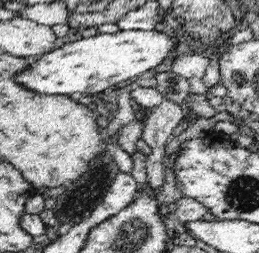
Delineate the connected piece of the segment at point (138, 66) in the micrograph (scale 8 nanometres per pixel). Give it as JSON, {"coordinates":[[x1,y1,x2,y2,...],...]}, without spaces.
{"coordinates":[[156,29,98,33,90,38,81,37,76,42,64,44,61,48,42,55,42,58,28,66,24,74,18,76,18,82,40,94,86,92,93,95,109,86,128,83,147,70,156,68,168,58,174,48,178,48,177,38,170,38]]}

